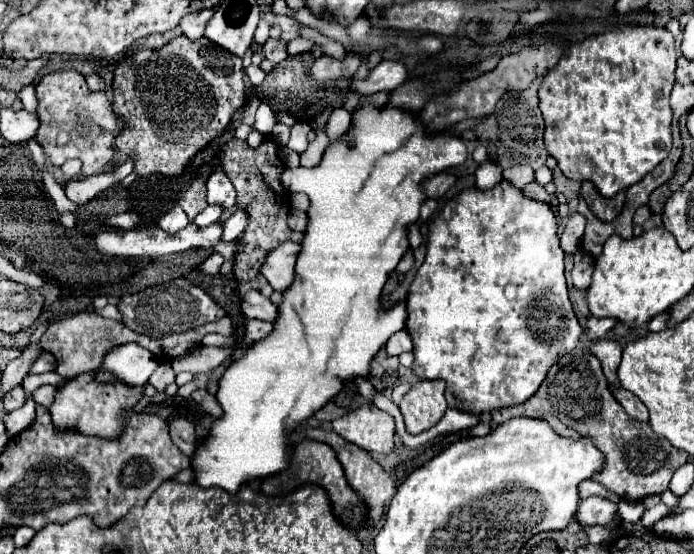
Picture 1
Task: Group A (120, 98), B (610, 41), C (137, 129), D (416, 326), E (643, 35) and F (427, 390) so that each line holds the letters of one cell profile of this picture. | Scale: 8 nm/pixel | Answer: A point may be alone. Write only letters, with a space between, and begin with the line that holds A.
A C
B E
D
F

